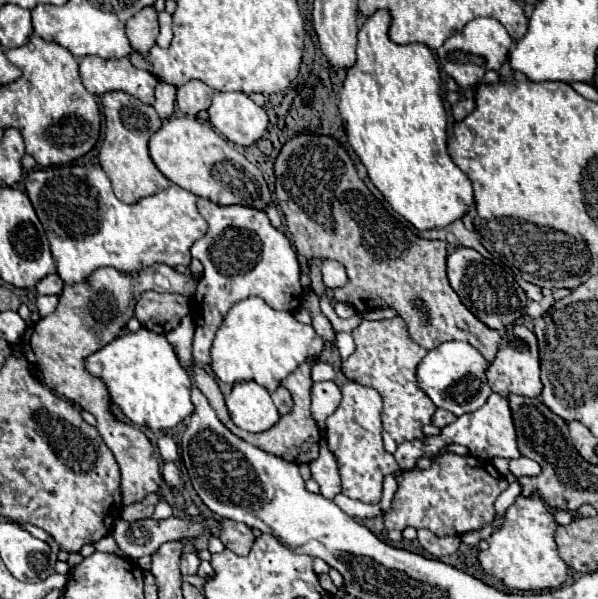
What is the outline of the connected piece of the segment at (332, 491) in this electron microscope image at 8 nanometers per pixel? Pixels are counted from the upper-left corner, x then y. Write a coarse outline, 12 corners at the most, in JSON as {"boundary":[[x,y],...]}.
{"boundary":[[325,434],[319,440],[319,456],[309,464],[321,494],[335,498],[339,470],[327,448]]}

